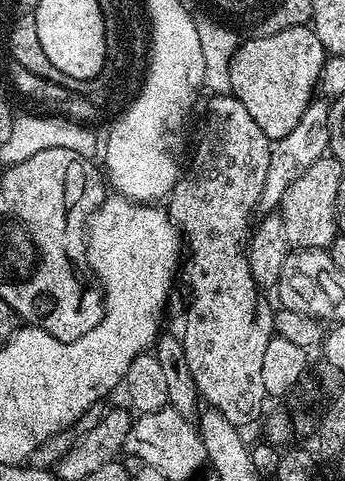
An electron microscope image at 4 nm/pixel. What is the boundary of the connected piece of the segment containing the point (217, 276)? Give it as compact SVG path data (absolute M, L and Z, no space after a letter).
M213 94L209 99L208 112L204 115L204 132L196 143L192 164L189 167L187 164L172 194L167 196L166 210L186 240L182 283L184 279L189 299L182 338L192 379L199 396L205 402L207 400L209 406L220 411L231 424L244 429L261 415L268 402L263 384L262 360L265 359L266 345L270 345L274 334L274 307L260 300L262 291L252 276L247 250L240 249L233 259L228 254L240 246L243 248L249 238L254 223L252 214L257 214L262 187L266 185L266 173L270 170L273 140L268 139L262 129L258 129L246 105L242 105L235 95Z

